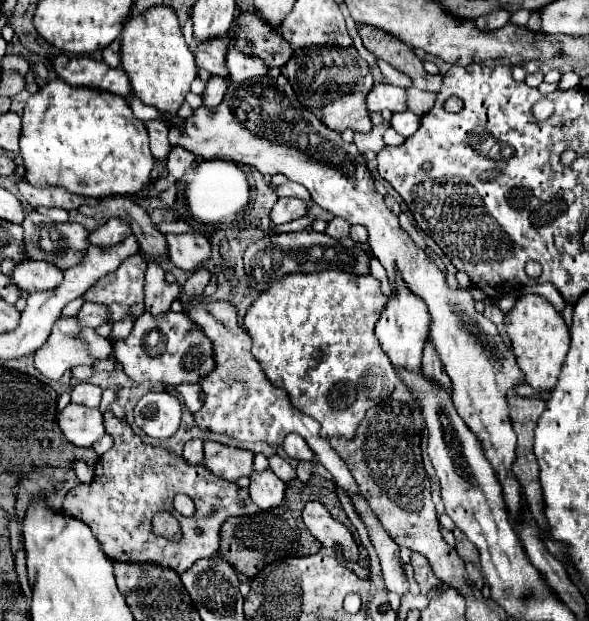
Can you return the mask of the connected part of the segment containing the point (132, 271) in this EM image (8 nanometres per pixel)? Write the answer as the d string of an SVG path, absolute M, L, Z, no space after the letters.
M141 255L129 257L115 273L101 277L91 289L83 293L83 301L105 305L109 315L107 323L123 321L127 315L137 319L143 311L143 283L147 263Z

